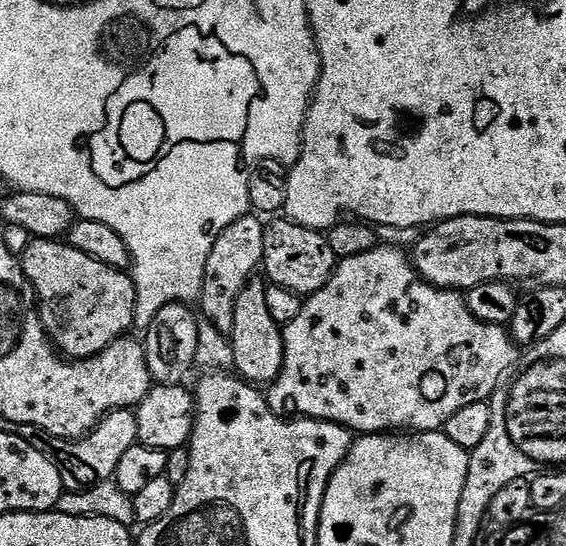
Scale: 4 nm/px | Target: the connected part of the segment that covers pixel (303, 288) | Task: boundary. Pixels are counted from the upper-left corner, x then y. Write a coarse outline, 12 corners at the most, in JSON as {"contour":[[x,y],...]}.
{"contour":[[287,219],[264,231],[265,273],[301,299],[338,264],[323,232]]}

